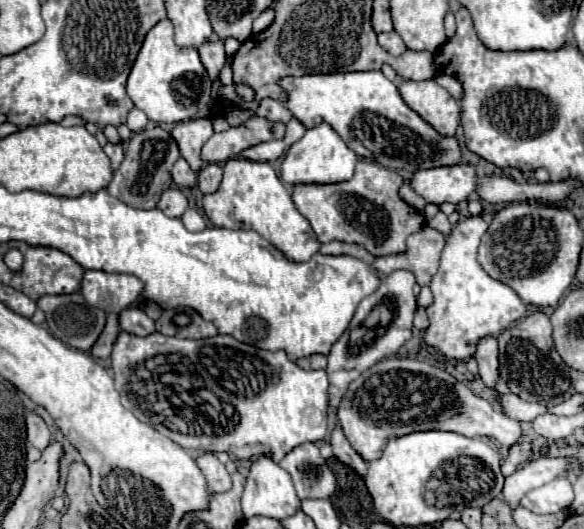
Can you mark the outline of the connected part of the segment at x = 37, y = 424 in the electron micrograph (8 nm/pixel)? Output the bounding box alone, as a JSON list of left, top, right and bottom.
[25,412,51,450]

